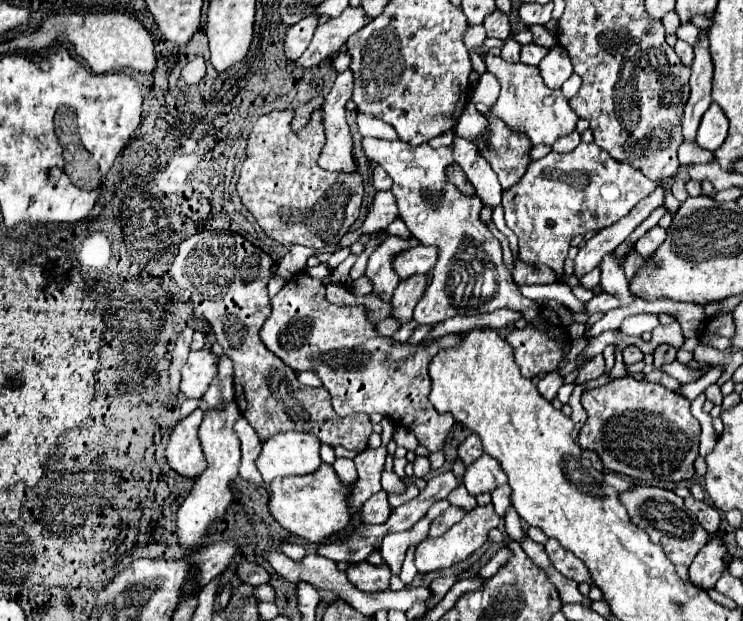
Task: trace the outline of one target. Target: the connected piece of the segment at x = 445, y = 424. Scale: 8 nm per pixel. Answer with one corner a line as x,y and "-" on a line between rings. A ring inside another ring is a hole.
296,274
272,298
272,314
260,330
260,338
294,372
314,372
332,396
332,406
338,416
352,412
382,414
408,428
422,446
436,452
454,424
452,414
440,414
428,400
430,376
428,364
432,356
444,348
454,348
464,334
454,332
432,340
430,344
396,342
378,334
376,322
368,318
366,306
344,306
326,300
326,284
308,276

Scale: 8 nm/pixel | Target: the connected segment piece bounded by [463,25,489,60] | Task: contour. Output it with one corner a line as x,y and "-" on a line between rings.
483,25
469,26
463,36
464,44
468,50
482,51
482,59
485,60
489,50
483,46
486,36
486,31

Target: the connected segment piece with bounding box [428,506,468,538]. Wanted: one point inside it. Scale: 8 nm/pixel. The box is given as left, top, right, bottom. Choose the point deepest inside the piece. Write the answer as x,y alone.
449,517

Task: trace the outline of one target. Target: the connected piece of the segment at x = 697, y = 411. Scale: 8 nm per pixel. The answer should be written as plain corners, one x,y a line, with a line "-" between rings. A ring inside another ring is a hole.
703,392
691,402
691,412
701,425
699,454
704,458
710,452
712,452
718,438
712,425
713,418
710,416
709,413
706,413
703,410
703,405
705,401
706,396

